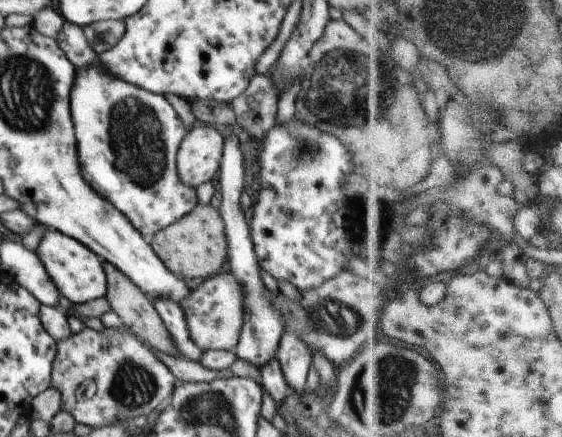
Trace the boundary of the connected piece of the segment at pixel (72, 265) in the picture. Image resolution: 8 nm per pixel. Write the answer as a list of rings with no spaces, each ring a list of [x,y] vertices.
[[[48,228],[47,232],[43,234],[35,254],[43,262],[47,276],[51,278],[60,294],[65,296],[70,303],[85,304],[106,296],[108,286],[103,261],[78,240]]]

